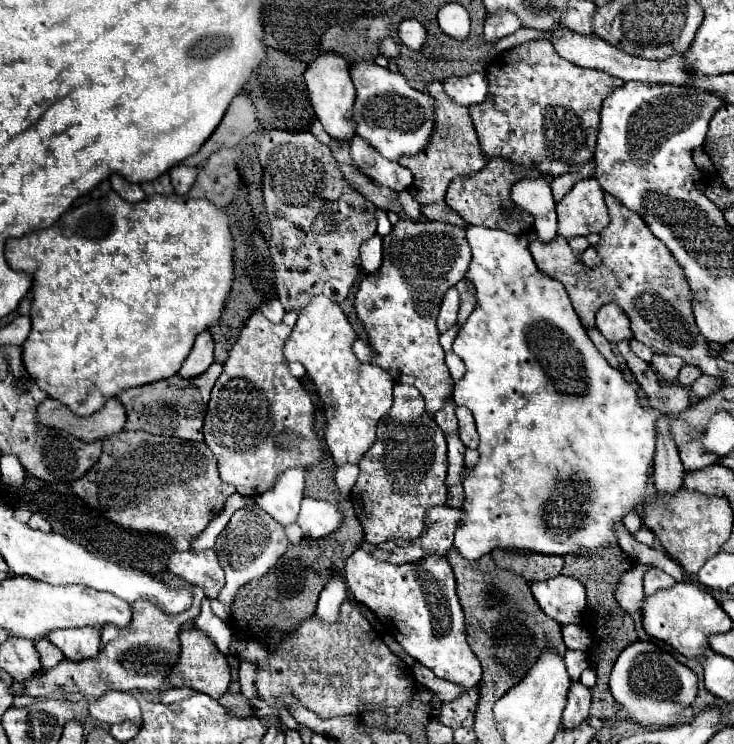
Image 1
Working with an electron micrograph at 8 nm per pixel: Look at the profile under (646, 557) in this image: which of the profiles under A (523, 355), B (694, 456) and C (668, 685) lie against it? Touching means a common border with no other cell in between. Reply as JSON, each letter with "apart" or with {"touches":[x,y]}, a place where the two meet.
{"A":{"touches":[614,532]},"B":"apart","C":"apart"}

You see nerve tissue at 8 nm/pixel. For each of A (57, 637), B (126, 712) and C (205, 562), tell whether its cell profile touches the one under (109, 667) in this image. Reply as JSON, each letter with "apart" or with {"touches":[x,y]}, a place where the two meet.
{"A":{"touches":[88,657]},"B":{"touches":[109,691]},"C":{"touches":[187,581]}}

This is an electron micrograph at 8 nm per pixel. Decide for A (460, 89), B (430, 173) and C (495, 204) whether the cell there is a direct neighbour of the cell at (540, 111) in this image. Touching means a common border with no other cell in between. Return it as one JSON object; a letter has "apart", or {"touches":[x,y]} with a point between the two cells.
{"A":{"touches":[486,92]},"B":{"touches":[476,134]},"C":{"touches":[516,164]}}

